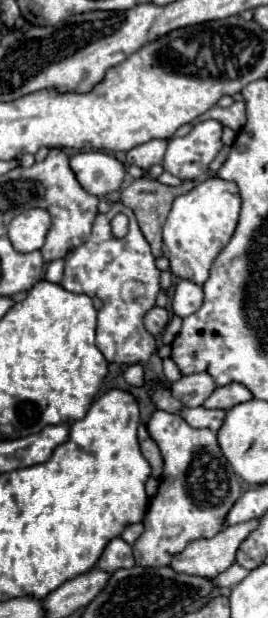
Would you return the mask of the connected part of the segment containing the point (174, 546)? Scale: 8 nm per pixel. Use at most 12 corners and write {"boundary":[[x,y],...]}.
{"boundary":[[154,410],[164,472],[134,542],[168,566],[224,528],[240,484],[214,430]]}

